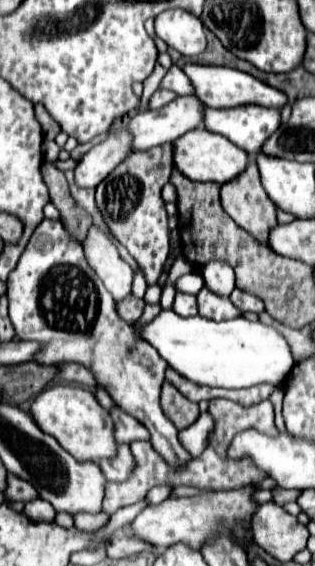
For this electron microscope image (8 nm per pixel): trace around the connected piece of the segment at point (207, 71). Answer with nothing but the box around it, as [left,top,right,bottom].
[183,65,287,109]

